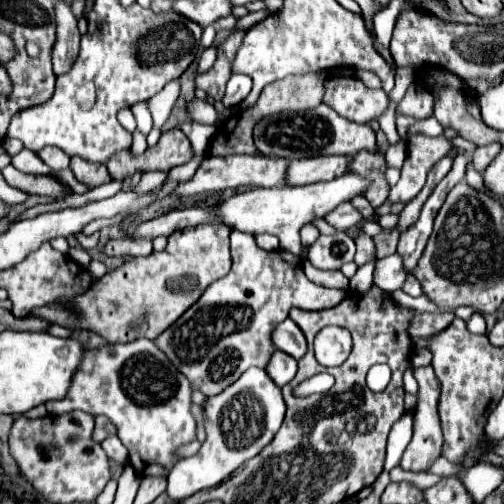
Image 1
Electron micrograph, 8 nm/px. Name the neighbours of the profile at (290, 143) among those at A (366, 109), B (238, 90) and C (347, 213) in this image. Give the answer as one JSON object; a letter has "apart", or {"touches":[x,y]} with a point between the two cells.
{"A":{"touches":[341,114]},"B":"apart","C":"apart"}

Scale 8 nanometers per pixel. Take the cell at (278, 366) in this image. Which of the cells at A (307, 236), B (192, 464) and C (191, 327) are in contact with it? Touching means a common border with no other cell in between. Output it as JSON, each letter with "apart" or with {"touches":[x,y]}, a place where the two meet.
{"A":"apart","B":{"touches":[271,378]},"C":{"touches":[269,359]}}

